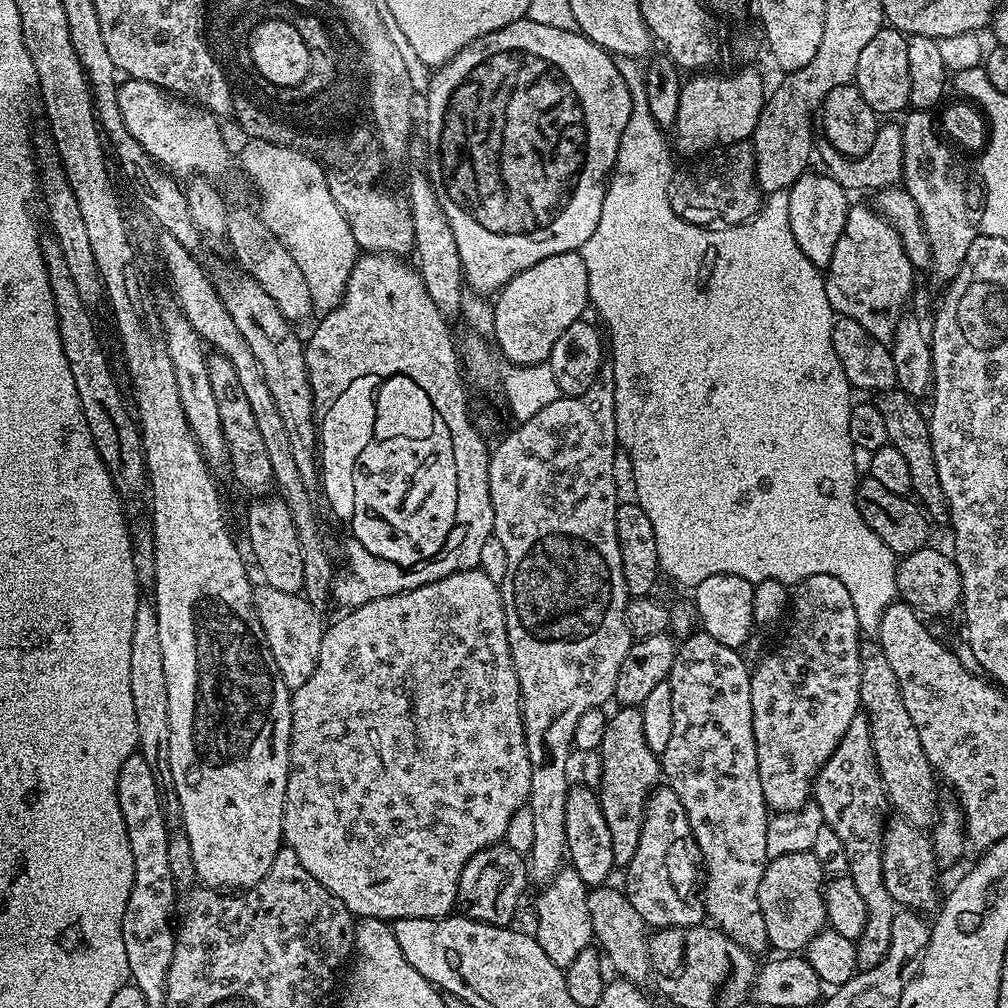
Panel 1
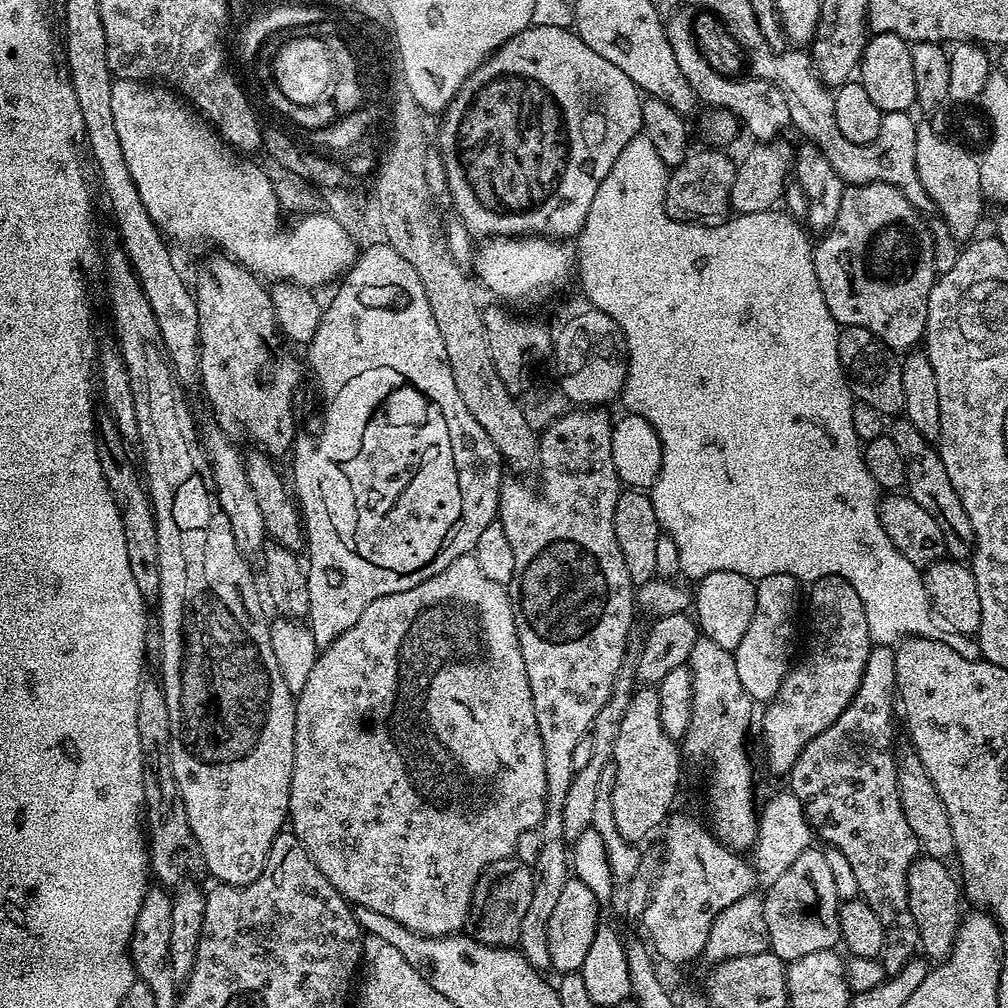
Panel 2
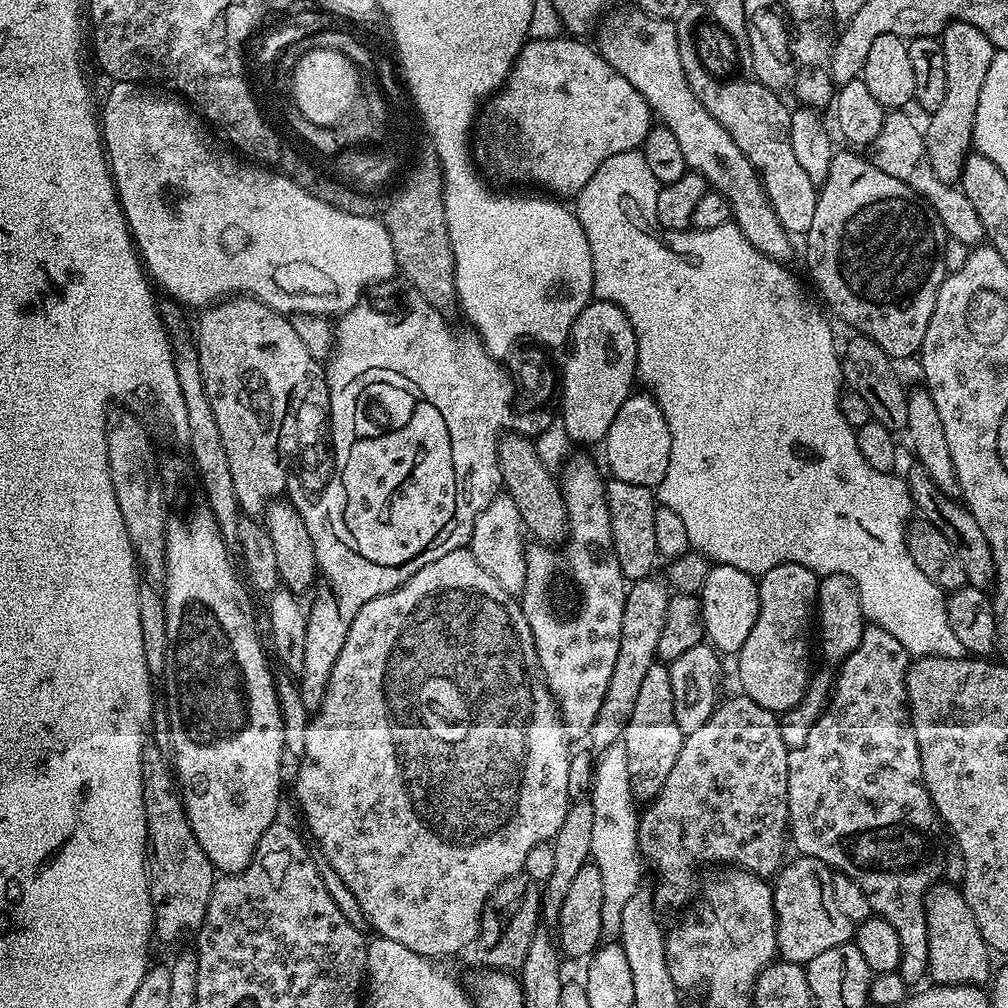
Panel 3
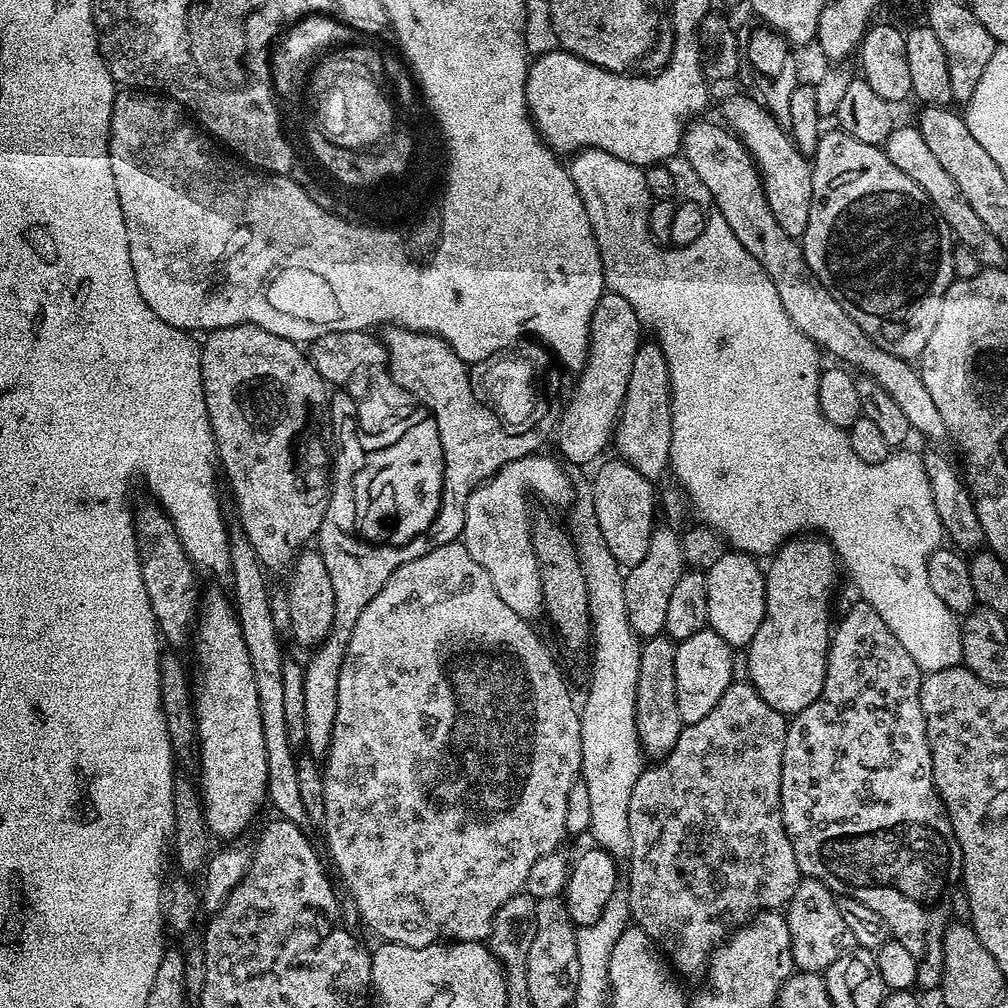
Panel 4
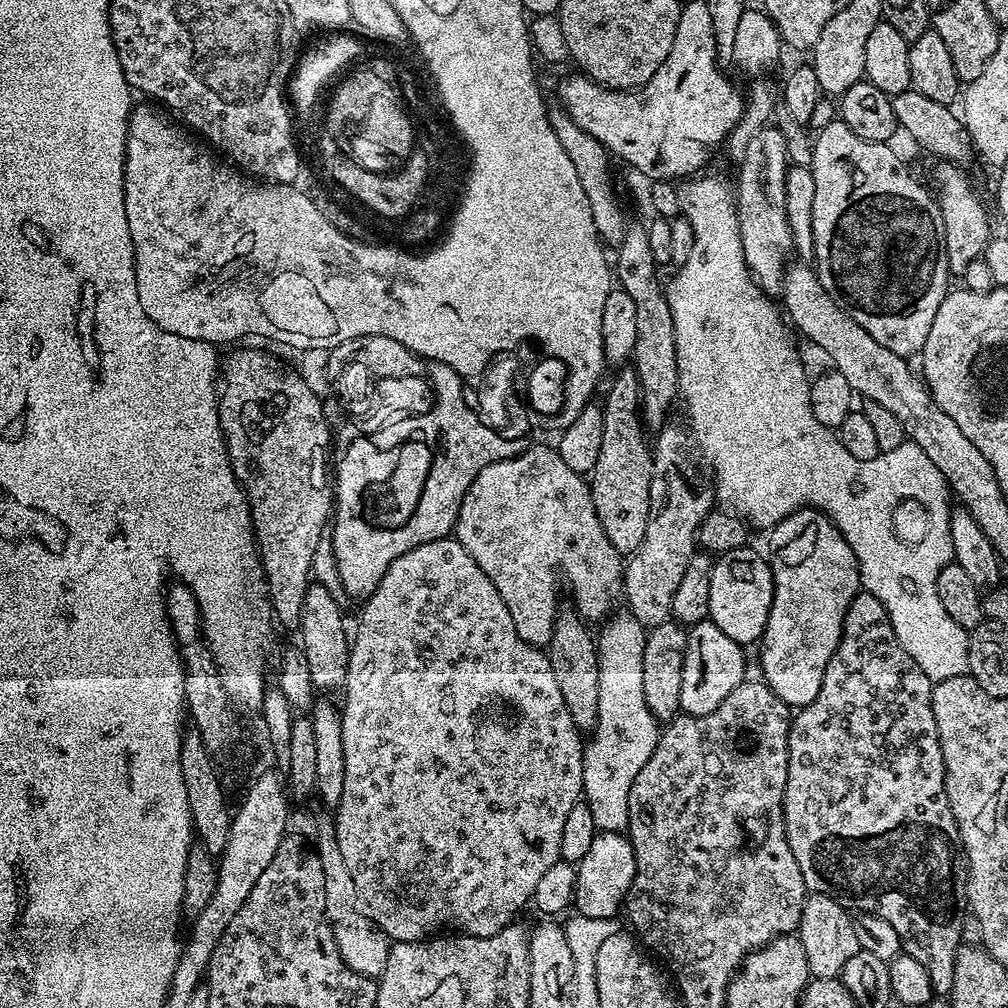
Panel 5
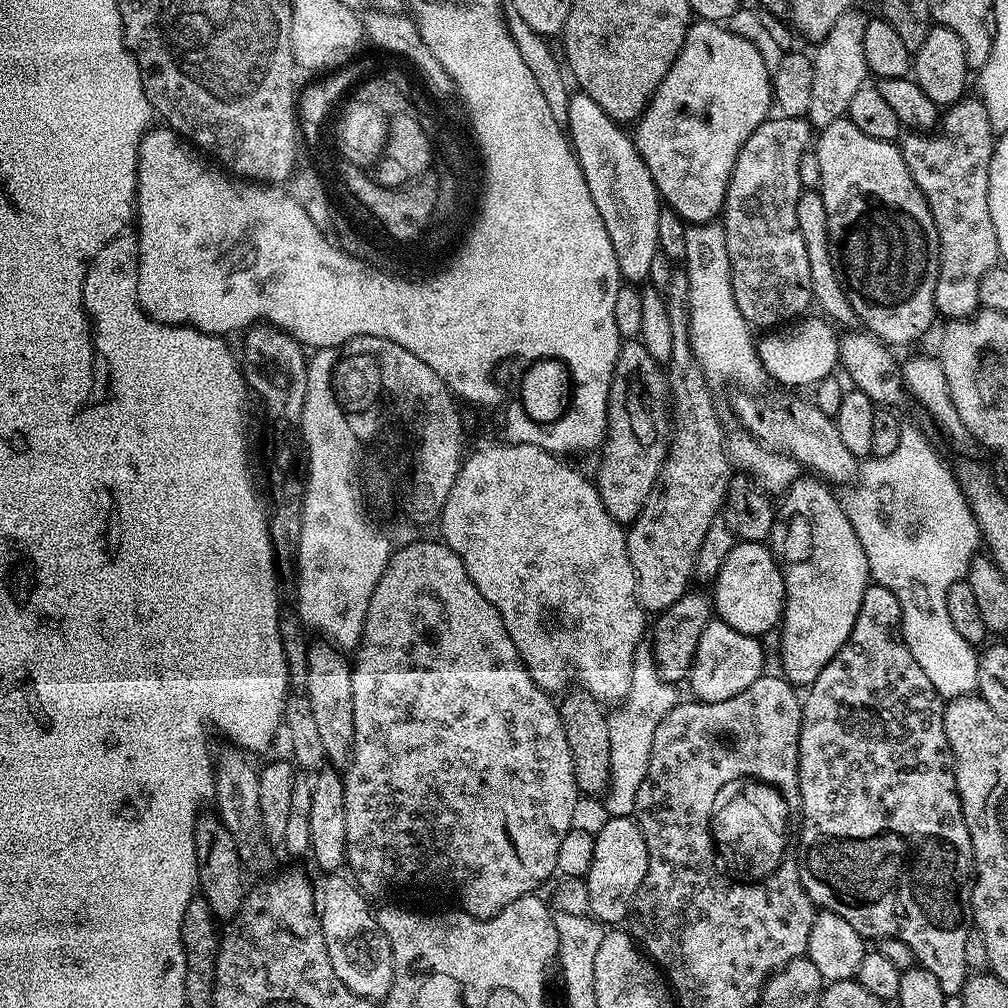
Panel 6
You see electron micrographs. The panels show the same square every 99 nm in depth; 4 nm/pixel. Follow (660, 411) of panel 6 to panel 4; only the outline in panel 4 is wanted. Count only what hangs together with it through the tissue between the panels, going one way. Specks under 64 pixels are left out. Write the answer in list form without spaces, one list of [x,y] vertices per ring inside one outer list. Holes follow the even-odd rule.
[[[619,458],[607,460],[599,465],[601,468],[596,476],[591,477],[594,510],[598,514],[598,526],[602,526],[602,538],[606,538],[610,554],[614,554],[621,569],[627,570],[638,566],[638,562],[646,558],[646,550],[650,550],[652,530],[657,523],[656,512],[658,516],[658,492],[652,489],[655,488],[653,481],[638,474],[634,466]]]

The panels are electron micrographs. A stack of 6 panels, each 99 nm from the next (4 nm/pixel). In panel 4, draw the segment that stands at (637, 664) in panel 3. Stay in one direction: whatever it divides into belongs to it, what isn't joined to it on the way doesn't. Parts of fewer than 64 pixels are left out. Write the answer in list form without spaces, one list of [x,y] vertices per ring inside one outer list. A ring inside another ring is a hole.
[[[653,527],[650,538],[650,550],[646,550],[646,558],[638,562],[638,566],[627,569],[624,585],[626,586],[626,614],[630,618],[630,626],[640,638],[658,636],[663,633],[666,622],[666,609],[670,606],[670,594],[674,590],[674,585],[678,583],[678,578],[686,571],[682,546],[680,545],[681,533],[675,532],[672,528]]]

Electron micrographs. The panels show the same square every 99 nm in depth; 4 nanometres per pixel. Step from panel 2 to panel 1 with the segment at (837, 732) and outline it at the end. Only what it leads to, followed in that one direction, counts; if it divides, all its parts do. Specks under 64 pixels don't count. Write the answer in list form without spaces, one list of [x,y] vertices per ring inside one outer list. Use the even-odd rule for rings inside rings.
[[[857,714],[850,722],[850,730],[838,742],[834,754],[820,767],[820,773],[812,784],[811,799],[816,801],[822,810],[825,825],[838,834],[845,844],[846,856],[849,859],[847,875],[858,886],[858,894],[862,894],[866,902],[868,917],[862,934],[855,940],[857,950],[857,969],[873,968],[886,958],[886,950],[890,950],[890,936],[894,931],[894,918],[898,905],[894,898],[890,898],[890,890],[886,890],[886,882],[882,872],[882,850],[884,849],[884,830],[890,816],[890,803],[887,791],[884,789],[883,778],[876,765],[876,756],[872,749],[872,725],[867,716]]]

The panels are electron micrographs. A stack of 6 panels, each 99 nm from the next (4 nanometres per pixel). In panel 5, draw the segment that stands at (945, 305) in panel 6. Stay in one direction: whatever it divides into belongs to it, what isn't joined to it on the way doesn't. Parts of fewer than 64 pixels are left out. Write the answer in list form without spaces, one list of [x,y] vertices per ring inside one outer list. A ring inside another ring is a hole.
[[[952,162],[937,163],[932,176],[936,179],[935,195],[938,197],[942,222],[946,230],[946,254],[948,270],[952,274],[963,274],[970,262],[981,259],[984,247],[990,239],[988,233],[988,212],[980,201],[978,193],[972,189],[972,180],[963,172],[963,167]]]

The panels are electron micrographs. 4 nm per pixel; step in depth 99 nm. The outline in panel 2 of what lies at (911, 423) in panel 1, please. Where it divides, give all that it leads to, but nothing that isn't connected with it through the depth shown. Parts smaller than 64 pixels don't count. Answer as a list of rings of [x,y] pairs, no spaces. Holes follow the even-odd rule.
[[[896,418],[891,421],[890,435],[894,446],[902,453],[902,462],[906,462],[906,492],[938,522],[942,529],[942,538],[947,555],[961,562],[971,561],[972,549],[976,535],[974,526],[970,526],[970,514],[966,514],[966,506],[962,506],[962,498],[958,498],[958,490],[950,483],[950,474],[946,474],[946,466],[942,466],[939,447],[927,440],[918,432],[917,427],[907,418]]]

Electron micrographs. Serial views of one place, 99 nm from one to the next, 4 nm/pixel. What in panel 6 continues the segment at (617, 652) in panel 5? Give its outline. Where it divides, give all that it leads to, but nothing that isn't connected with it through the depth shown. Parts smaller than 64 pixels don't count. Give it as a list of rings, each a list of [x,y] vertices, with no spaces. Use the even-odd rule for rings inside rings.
[[[641,642],[634,650],[630,690],[607,713],[610,726],[610,778],[602,801],[608,816],[632,816],[635,813],[638,786],[642,786],[642,778],[646,778],[646,770],[650,766],[654,730],[658,730],[658,722],[662,722],[662,718],[666,718],[666,714],[670,714],[672,707],[678,703],[676,691],[673,685],[666,683],[662,674],[658,674],[651,643]]]

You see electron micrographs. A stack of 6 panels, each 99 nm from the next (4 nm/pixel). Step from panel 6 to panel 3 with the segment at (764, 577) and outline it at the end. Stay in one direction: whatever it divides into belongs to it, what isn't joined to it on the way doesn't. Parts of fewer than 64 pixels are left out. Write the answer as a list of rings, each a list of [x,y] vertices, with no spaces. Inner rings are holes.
[[[718,564],[709,567],[706,582],[698,593],[704,619],[704,635],[721,654],[739,653],[742,642],[746,642],[750,630],[754,630],[754,618],[758,618],[758,590],[760,585],[757,577],[749,572],[734,570],[734,566]]]

